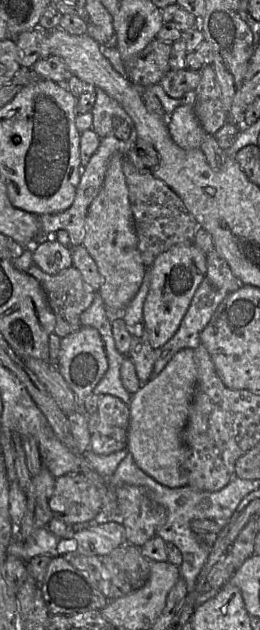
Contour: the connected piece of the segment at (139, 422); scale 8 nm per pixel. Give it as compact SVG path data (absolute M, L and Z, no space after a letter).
M185 348L177 352L161 373L144 382L131 396L130 421L127 432L127 450L136 465L160 484L170 487L187 485L185 462L187 448L183 433L197 385L197 365L194 350Z

